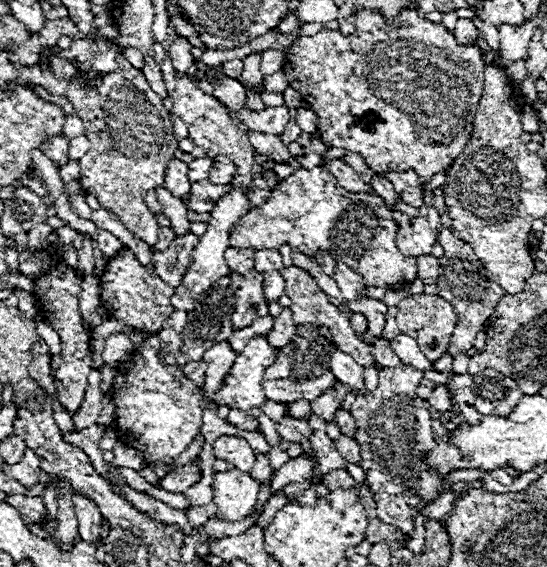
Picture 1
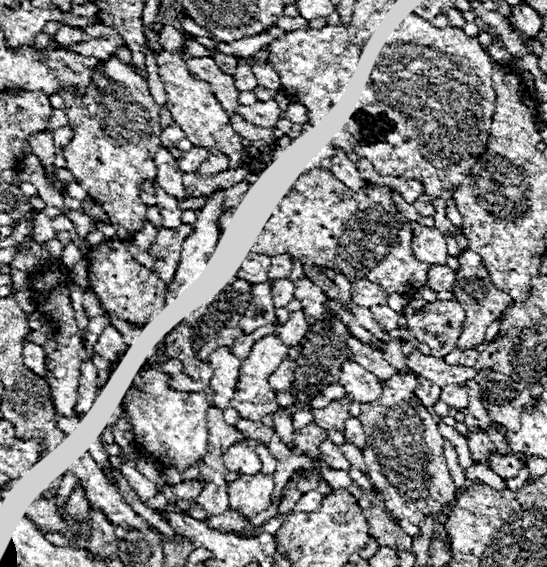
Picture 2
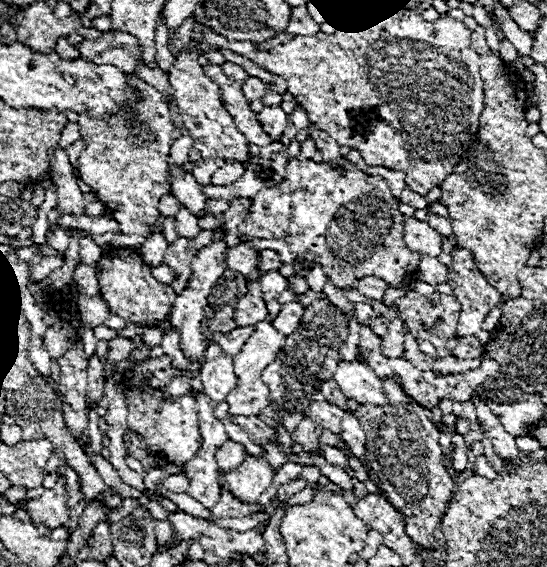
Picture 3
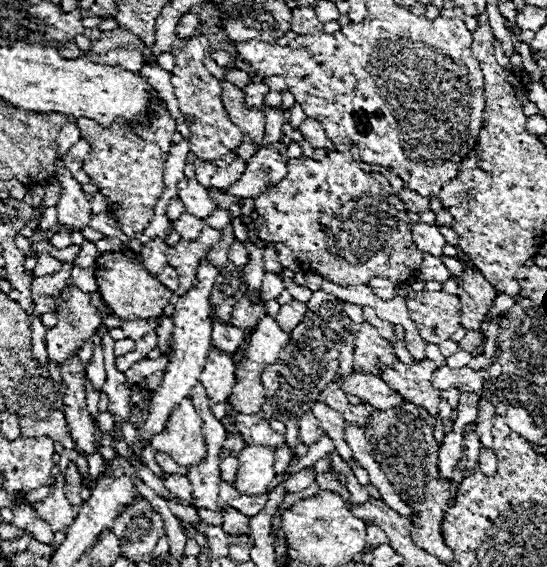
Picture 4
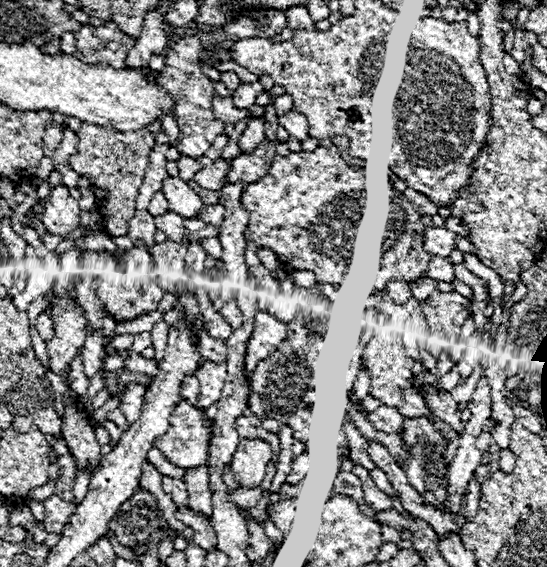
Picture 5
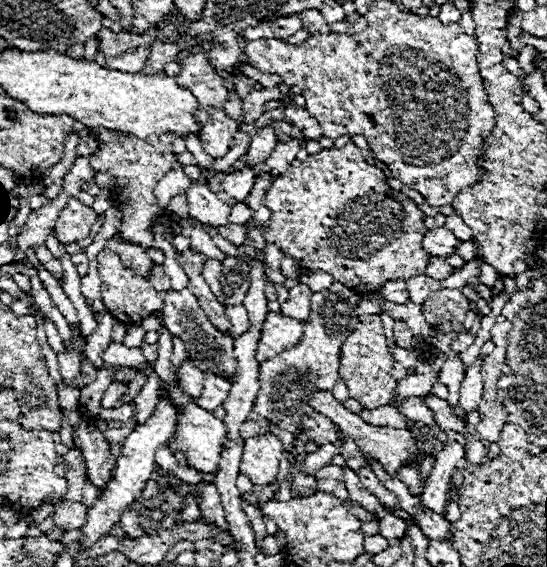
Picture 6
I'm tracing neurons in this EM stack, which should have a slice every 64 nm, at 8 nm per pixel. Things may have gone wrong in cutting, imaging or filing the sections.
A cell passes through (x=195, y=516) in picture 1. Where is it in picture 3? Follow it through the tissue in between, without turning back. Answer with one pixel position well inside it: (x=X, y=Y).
(x=230, y=507)

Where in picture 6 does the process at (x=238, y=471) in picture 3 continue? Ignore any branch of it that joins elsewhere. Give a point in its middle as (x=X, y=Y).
(x=262, y=456)

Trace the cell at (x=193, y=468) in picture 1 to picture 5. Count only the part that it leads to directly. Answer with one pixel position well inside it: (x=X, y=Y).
(x=175, y=488)

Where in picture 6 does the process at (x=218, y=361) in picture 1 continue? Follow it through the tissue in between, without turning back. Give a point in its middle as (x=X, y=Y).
(x=216, y=388)

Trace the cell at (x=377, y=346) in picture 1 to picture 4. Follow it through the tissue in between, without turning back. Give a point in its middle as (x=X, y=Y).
(x=400, y=350)

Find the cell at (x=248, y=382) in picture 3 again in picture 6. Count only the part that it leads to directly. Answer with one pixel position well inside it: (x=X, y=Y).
(x=279, y=333)

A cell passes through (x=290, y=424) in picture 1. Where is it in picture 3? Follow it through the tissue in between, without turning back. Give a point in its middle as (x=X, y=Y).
(x=307, y=435)

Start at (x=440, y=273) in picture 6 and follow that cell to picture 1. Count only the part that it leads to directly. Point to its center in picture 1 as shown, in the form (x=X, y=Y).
(x=429, y=268)

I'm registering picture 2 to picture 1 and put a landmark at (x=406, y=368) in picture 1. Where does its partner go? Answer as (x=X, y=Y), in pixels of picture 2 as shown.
(x=411, y=372)

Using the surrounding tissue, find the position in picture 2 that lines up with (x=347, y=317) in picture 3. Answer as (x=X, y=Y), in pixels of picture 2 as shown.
(x=356, y=324)

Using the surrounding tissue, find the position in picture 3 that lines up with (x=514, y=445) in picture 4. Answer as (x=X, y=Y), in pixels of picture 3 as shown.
(x=514, y=445)

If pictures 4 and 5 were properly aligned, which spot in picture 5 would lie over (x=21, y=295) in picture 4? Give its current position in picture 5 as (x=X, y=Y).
(x=17, y=293)

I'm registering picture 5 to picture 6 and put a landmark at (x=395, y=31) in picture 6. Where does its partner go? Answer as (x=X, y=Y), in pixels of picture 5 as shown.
(x=382, y=28)

